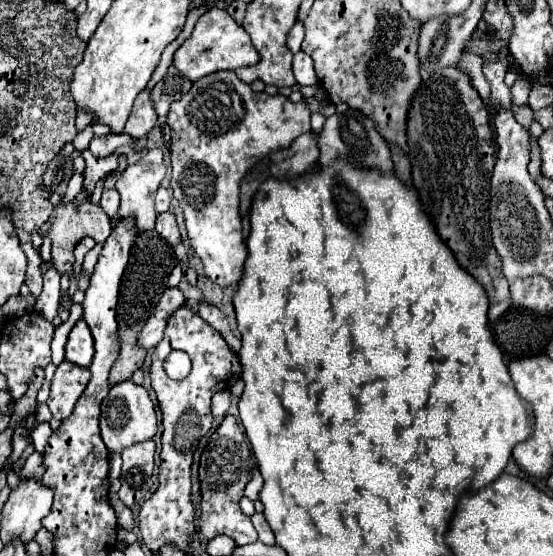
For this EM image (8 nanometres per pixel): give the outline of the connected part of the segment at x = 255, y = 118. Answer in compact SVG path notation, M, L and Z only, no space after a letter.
M220 72L220 74L210 74L208 78L200 78L198 82L192 84L192 90L188 94L184 94L184 98L180 98L178 102L172 102L170 114L168 114L168 126L172 130L172 140L170 140L170 154L172 154L172 190L174 190L174 196L176 196L176 200L180 200L180 206L184 210L184 222L186 222L190 246L200 256L200 260L204 264L204 272L210 276L212 282L216 282L222 288L226 288L226 286L238 286L238 282L244 276L244 262L246 262L246 256L248 256L246 244L244 244L244 236L242 236L242 218L240 218L240 182L250 172L250 168L256 166L262 160L256 154L272 154L272 152L276 152L280 148L290 148L290 144L300 134L308 132L308 128L310 128L310 110L306 108L304 102L290 102L290 98L286 98L282 94L270 96L266 92L254 92L246 82L240 82L240 78L234 72Z

